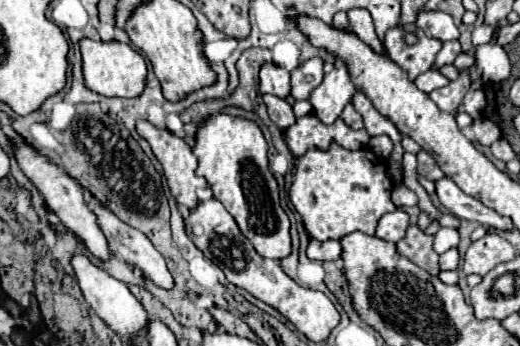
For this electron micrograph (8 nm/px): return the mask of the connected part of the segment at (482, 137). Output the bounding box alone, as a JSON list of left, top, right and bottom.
[471,119,501,147]

